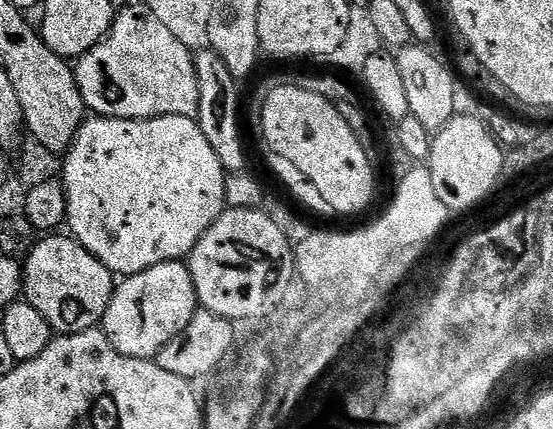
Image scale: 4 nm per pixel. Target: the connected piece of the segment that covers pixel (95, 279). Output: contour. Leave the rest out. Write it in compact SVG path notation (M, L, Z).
M46 236L46 244L41 244L40 250L36 248L36 256L32 256L32 260L24 260L24 298L25 301L34 305L36 312L40 312L40 316L44 316L44 320L48 320L48 324L55 331L70 332L79 324L85 323L82 321L89 314L94 314L94 316L102 314L106 302L114 292L116 278L100 259L92 256L73 237L56 237L58 236Z

